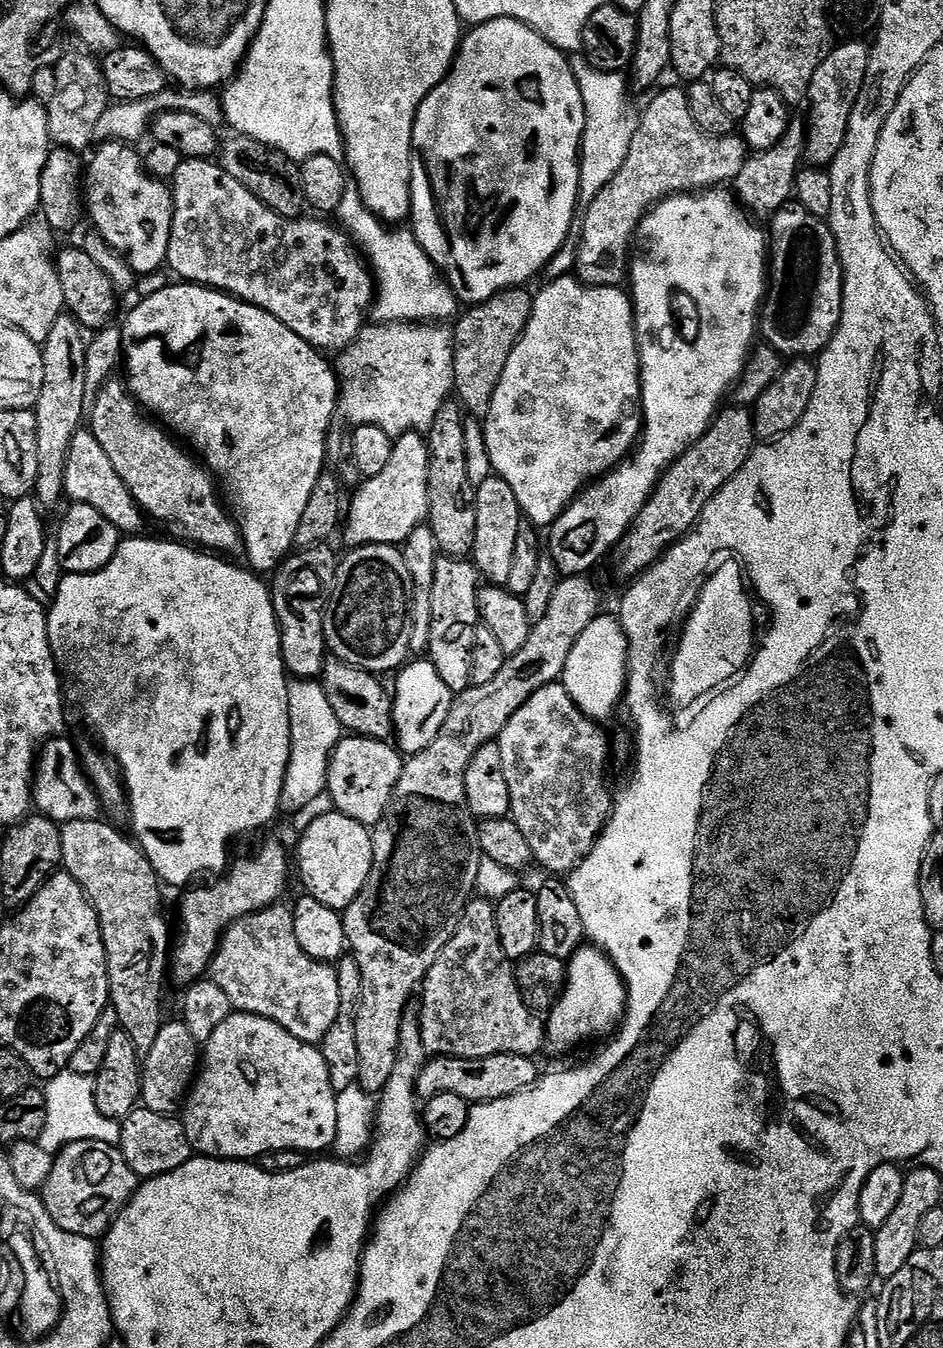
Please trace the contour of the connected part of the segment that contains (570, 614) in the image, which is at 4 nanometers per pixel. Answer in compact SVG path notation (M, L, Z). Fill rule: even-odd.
M587 575L582 576L566 576L561 579L560 584L554 590L553 596L550 598L550 607L546 609L546 615L541 620L535 621L532 626L532 633L526 638L522 650L518 650L518 654L509 656L508 660L502 666L501 672L494 677L494 682L485 682L483 686L472 684L465 692L459 693L453 699L450 706L450 714L446 714L446 722L442 722L442 730L438 730L438 738L434 738L434 742L430 742L430 746L426 746L426 750L415 753L405 763L402 770L402 778L398 782L398 786L392 795L390 806L386 810L386 814L382 814L382 818L376 824L376 827L371 829L372 845L374 846L374 862L370 870L370 878L366 878L366 886L362 886L362 890L358 894L358 898L354 898L354 902L350 907L344 909L342 915L344 918L344 933L348 939L347 947L350 949L351 955L358 962L358 970L362 970L362 990L360 991L360 1001L356 1004L356 1044L358 1051L358 1081L360 1088L369 1094L379 1094L383 1092L387 1082L390 1080L391 1071L395 1067L395 1059L398 1056L398 1030L402 1030L402 1018L404 1017L405 1008L409 1007L408 1000L417 995L418 989L424 983L424 975L430 970L430 966L434 966L434 958L438 958L438 954L442 954L442 950L446 946L446 942L450 942L450 938L454 934L454 930L460 921L460 915L463 914L464 908L468 905L469 900L473 899L476 891L476 883L478 882L478 862L482 855L480 851L480 843L478 842L478 821L473 816L472 811L468 808L468 799L466 798L466 766L470 766L470 758L474 758L474 754L482 746L493 743L501 734L506 726L506 722L510 722L510 718L522 707L522 702L526 702L526 698L530 698L530 694L534 694L542 686L547 684L555 684L563 677L564 667L566 666L566 658L570 658L570 650L574 650L574 642L578 642L582 638L582 630L586 630L586 626L590 626L590 622L594 622L597 616L601 615L602 608L600 608L600 592L596 589L596 584Z

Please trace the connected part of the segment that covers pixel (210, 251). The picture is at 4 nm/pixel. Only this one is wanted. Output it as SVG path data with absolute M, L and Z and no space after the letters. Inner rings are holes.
M184 158L170 179L170 187L174 218L166 264L169 269L172 267L176 275L173 277L189 284L215 288L217 292L227 292L245 304L261 308L294 330L298 338L314 349L336 354L354 343L374 304L374 276L347 232L335 223L327 224L324 218L292 219L276 214L241 182L230 178L219 163L208 158Z

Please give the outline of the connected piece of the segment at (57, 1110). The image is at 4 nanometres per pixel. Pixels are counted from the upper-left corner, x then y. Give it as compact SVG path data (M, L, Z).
M67 1070L47 1081L43 1089L46 1098L46 1126L38 1141L42 1150L55 1154L74 1142L87 1140L119 1145L121 1121L106 1118L106 1114L98 1110L94 1098L95 1089L96 1081L93 1077L74 1074Z

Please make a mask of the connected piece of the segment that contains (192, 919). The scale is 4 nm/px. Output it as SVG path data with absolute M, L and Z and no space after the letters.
M264 844L249 860L240 860L237 864L235 861L223 875L213 879L216 880L213 884L208 884L205 888L192 886L183 893L185 896L180 900L180 929L177 932L175 929L174 943L170 948L171 979L173 976L182 986L192 985L201 979L212 967L212 956L216 953L225 930L234 922L241 920L243 916L261 912L281 899L280 895L288 888L288 860L290 864L290 852L287 852L282 845Z

